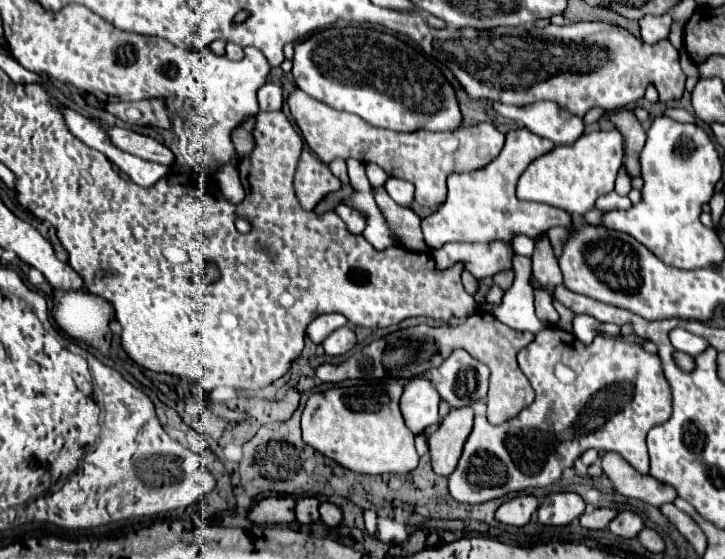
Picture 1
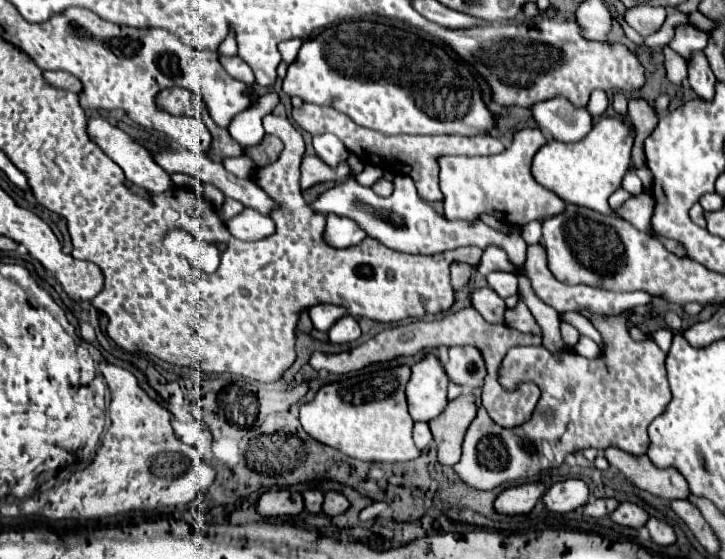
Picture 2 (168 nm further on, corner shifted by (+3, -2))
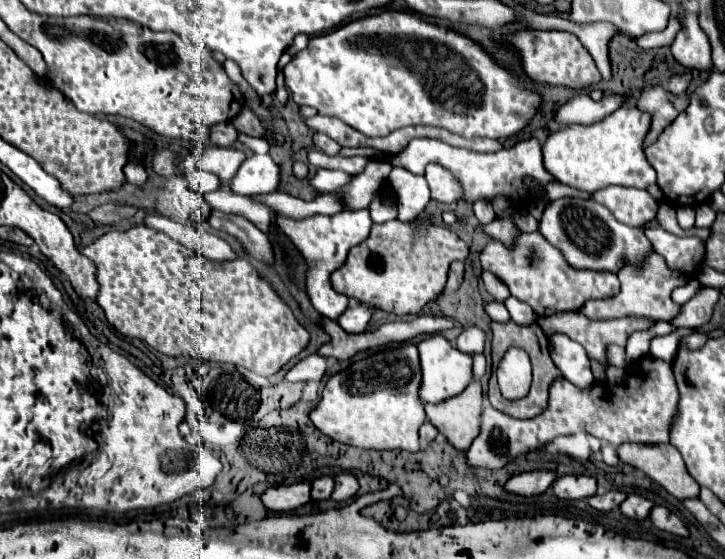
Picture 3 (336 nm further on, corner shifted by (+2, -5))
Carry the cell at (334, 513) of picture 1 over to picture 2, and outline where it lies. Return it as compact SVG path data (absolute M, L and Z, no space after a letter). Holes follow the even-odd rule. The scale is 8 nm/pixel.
M328 491L328 493L324 495L322 511L324 511L326 515L330 515L330 517L340 515L340 513L344 513L348 507L350 507L350 503L348 503L348 499L346 499L342 493L338 493L338 491Z

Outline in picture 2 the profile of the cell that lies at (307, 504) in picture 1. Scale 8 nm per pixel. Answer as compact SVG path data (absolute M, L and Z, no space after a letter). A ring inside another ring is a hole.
M308 489L302 495L304 495L304 507L306 507L306 511L310 511L310 513L320 513L322 511L324 493L320 489Z

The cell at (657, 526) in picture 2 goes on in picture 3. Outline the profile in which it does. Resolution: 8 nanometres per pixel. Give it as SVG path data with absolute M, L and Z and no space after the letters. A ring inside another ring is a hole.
M655 506L651 510L649 518L651 518L651 522L655 524L657 530L663 530L663 532L669 532L669 534L675 534L675 536L683 536L683 538L689 534L685 524L663 506Z

